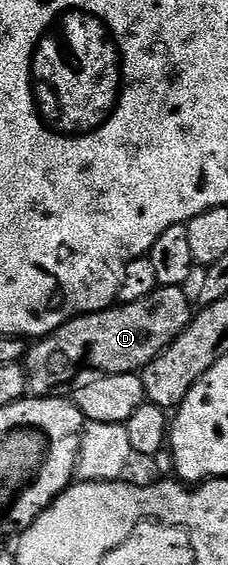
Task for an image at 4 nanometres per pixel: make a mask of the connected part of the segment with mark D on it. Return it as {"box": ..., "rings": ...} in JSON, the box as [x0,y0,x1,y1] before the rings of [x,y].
{"box":[23,286,191,397],"rings":[[[158,286],[139,301],[110,305],[92,315],[69,319],[50,335],[40,336],[25,352],[23,366],[28,390],[37,397],[53,397],[61,386],[82,374],[81,362],[89,359],[94,372],[131,375],[144,369],[159,352],[171,345],[191,318],[191,300],[185,287]]]}

